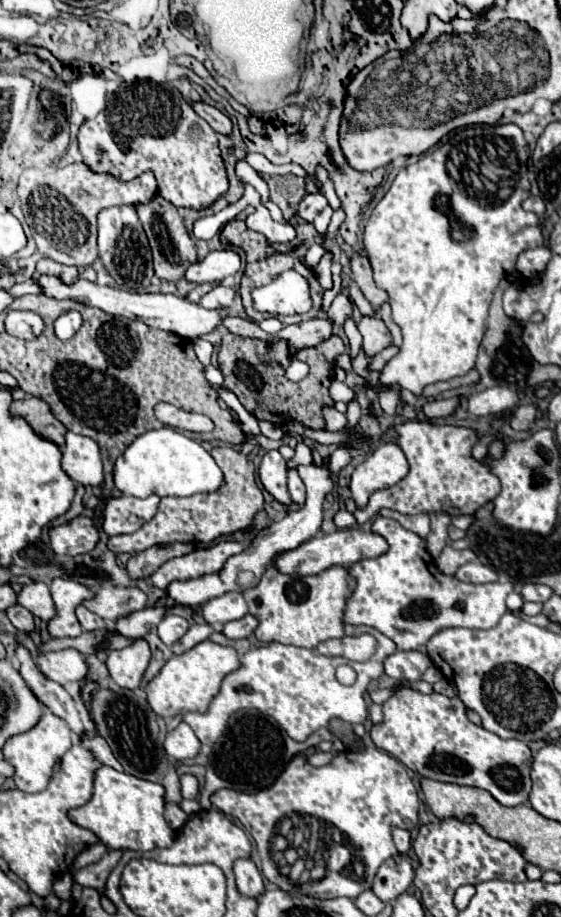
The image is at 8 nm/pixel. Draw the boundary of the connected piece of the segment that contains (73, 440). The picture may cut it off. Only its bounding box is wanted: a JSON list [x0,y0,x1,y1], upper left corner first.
[62,432,102,486]

